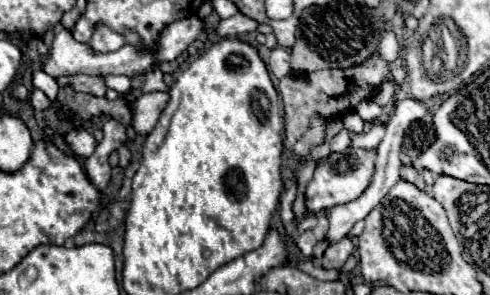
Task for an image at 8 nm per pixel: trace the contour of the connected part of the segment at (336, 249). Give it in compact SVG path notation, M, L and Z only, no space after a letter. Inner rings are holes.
M346 235L344 239L330 243L322 255L322 267L330 267L330 269L342 269L342 265L346 263L346 259L354 253L354 239L350 235Z

